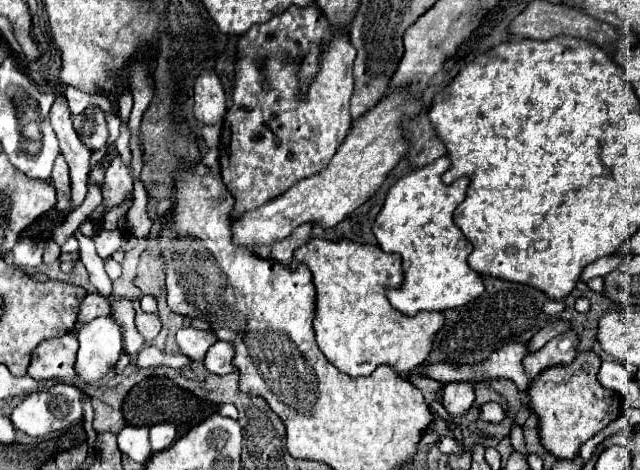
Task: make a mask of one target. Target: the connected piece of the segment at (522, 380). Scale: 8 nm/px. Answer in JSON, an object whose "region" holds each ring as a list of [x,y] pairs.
{"region":[[[512,342],[492,352],[480,364],[472,366],[464,364],[456,368],[450,368],[448,364],[432,364],[432,368],[428,368],[424,374],[440,382],[462,382],[462,380],[484,382],[484,380],[506,378],[512,380],[520,392],[526,392],[530,384],[530,378],[522,364],[526,354],[528,354],[528,342]]]}

